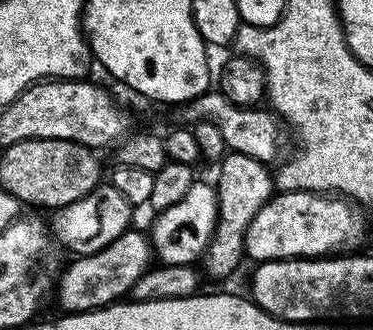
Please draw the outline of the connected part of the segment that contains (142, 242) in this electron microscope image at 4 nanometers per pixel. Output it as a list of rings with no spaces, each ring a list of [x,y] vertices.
[[[136,228],[125,231],[123,236],[119,236],[107,248],[103,248],[94,254],[83,254],[72,259],[73,263],[66,265],[61,271],[60,278],[55,283],[55,298],[62,306],[65,314],[82,314],[88,310],[98,310],[100,306],[111,306],[114,302],[120,302],[132,291],[133,285],[154,265],[155,255],[148,237],[145,238]]]

